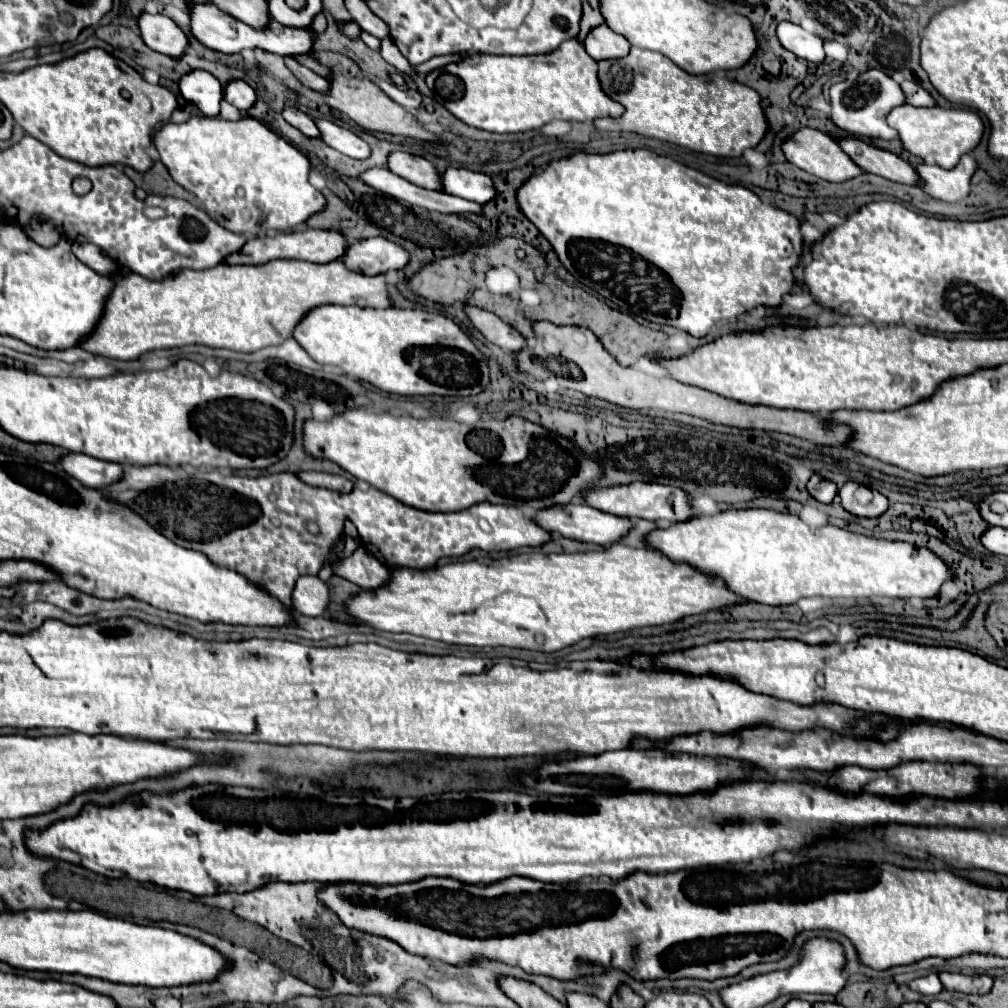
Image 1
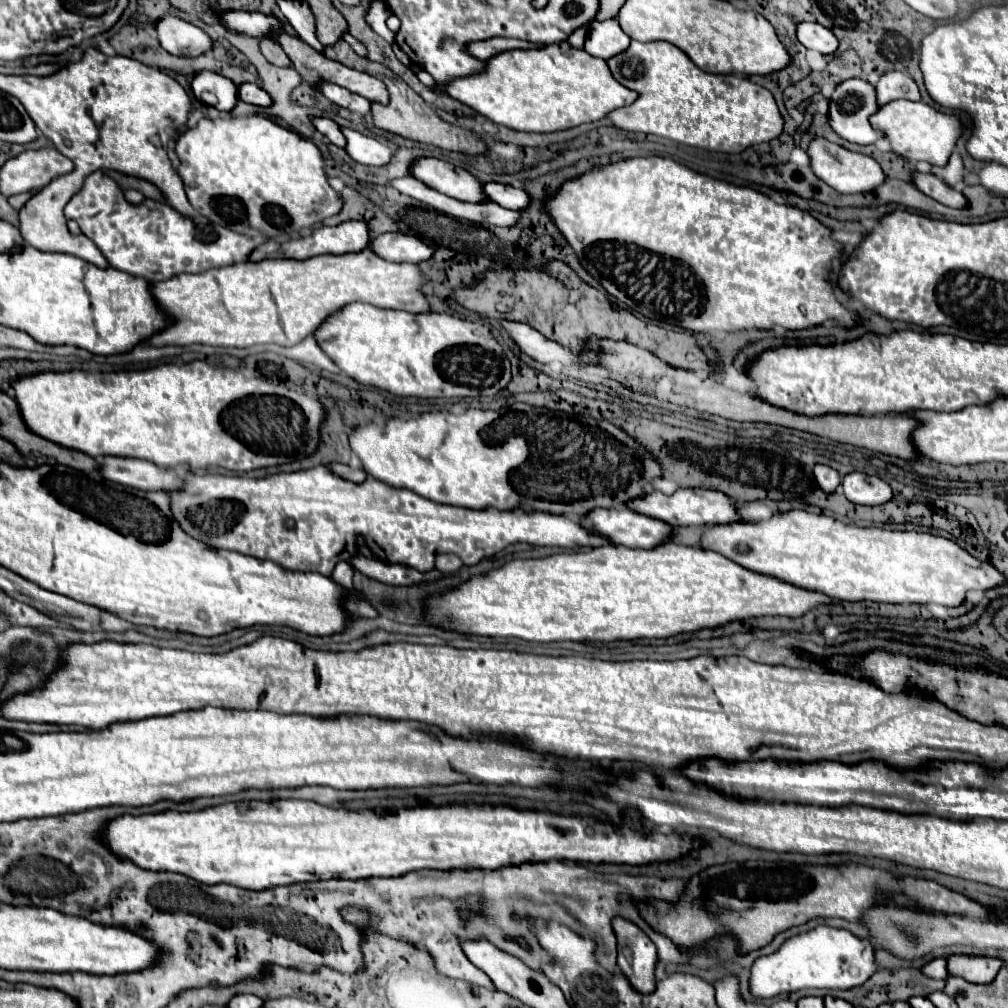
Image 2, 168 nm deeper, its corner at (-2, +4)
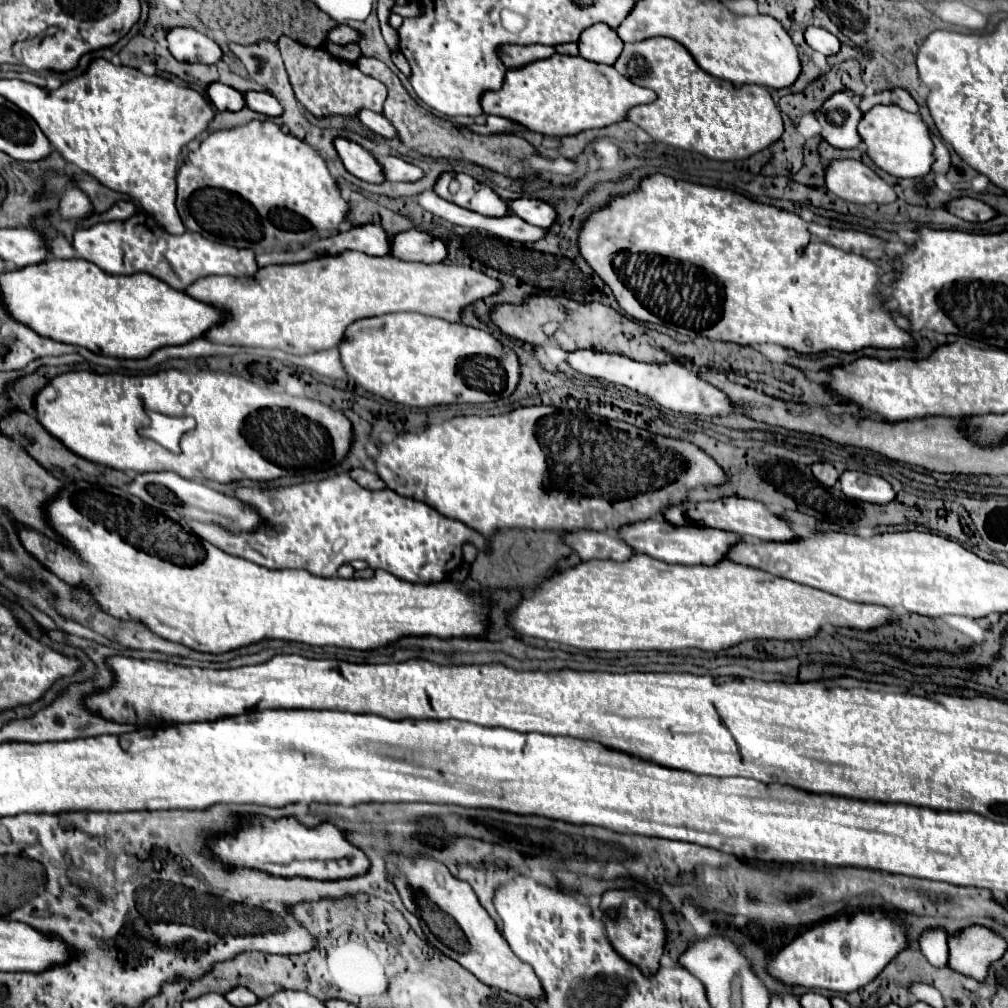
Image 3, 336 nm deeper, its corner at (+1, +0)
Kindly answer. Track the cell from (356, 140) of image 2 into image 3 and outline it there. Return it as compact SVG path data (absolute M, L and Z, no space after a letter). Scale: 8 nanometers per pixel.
M397 156L377 158L377 160L381 160L381 166L385 168L385 178L391 182L417 182L425 176L425 172L419 166L405 162Z

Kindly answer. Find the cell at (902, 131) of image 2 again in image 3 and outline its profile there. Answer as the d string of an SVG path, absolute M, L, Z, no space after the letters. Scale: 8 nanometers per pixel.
M873 106L863 114L857 132L867 146L869 158L887 174L897 178L919 178L931 172L933 142L927 124L917 114L909 114L897 106Z

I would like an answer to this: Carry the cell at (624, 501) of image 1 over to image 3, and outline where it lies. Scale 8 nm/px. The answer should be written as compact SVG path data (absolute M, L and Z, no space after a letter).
M723 498L717 502L685 502L673 508L665 510L665 518L671 524L699 524L699 526L707 526L707 528L721 528L727 532L737 532L739 536L747 536L747 538L757 538L757 540L765 540L765 542L791 542L797 540L797 534L791 530L791 526L777 514L773 514L771 510L767 510L765 504L757 502L757 500L747 500L747 498Z

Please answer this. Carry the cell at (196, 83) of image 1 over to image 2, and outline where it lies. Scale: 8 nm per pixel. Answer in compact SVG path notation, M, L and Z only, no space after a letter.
M210 70L196 72L190 80L190 86L192 86L196 100L200 100L204 104L212 104L220 112L230 112L238 98L236 84L232 84L232 80L216 74L216 72L210 72Z

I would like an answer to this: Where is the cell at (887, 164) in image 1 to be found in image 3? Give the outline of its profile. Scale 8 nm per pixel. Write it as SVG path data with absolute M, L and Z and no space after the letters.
M975 198L953 200L947 204L947 210L963 220L969 220L969 222L987 222L997 216L997 212L989 204L975 200Z

